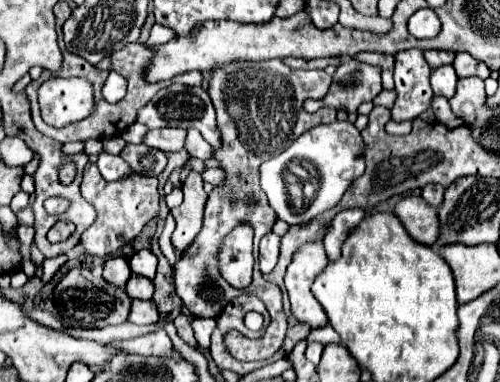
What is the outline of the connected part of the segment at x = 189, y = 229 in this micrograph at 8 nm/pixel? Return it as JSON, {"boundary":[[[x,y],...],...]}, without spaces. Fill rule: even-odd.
{"boundary":[[[191,173],[181,189],[185,193],[185,199],[179,207],[171,209],[171,215],[175,217],[177,223],[171,241],[177,249],[187,249],[201,231],[207,193],[203,191],[203,179],[197,173]]]}

